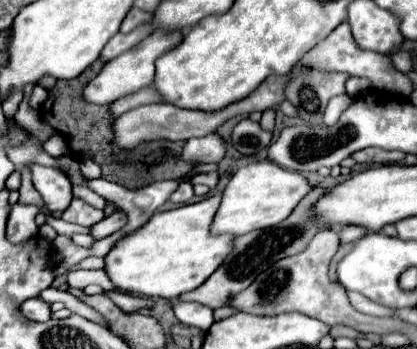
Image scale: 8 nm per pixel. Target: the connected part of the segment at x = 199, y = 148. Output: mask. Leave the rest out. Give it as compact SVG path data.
M214 132L204 138L192 138L186 142L182 150L182 160L190 164L200 164L200 162L220 162L226 154L226 144L222 138Z

